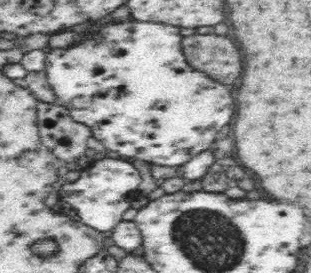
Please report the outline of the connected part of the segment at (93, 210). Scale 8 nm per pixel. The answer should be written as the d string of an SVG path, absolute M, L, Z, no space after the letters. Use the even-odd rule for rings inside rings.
M104 158L97 162L87 162L80 176L72 183L60 188L61 200L68 202L77 212L77 220L85 226L99 232L113 230L119 221L123 221L123 212L131 208L131 196L139 192L141 175L133 164L119 158Z

